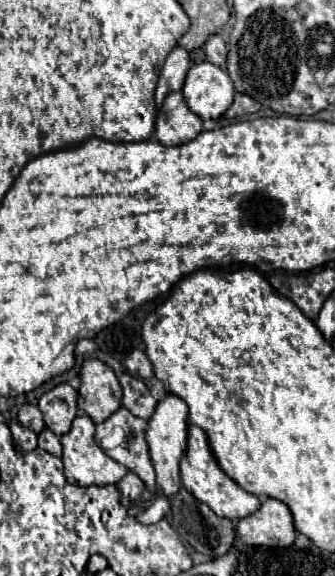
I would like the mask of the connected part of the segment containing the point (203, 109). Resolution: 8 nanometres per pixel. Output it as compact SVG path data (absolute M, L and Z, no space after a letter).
M203 61L189 69L183 97L189 109L201 119L219 119L231 107L233 95L233 81L221 67Z

